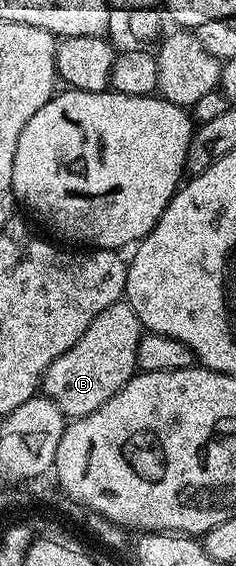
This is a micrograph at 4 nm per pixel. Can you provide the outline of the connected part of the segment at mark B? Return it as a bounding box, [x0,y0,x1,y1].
[43,301,142,420]

